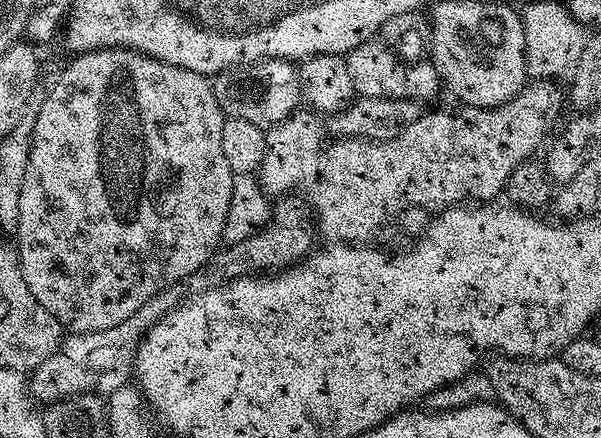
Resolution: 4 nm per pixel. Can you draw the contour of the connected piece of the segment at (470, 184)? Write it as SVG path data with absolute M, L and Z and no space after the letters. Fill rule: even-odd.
M553 79L530 80L525 88L520 89L510 101L503 103L499 107L491 107L490 109L480 109L479 107L467 105L457 107L454 113L429 113L429 111L425 111L422 112L419 119L415 119L415 123L411 123L411 127L401 130L400 135L395 139L387 139L386 141L362 141L359 137L330 139L327 136L327 129L323 124L322 118L316 112L298 111L292 113L287 119L280 121L278 125L268 126L265 135L265 154L263 155L263 161L259 170L259 184L262 190L273 199L292 193L300 195L305 204L313 211L316 232L320 236L322 233L327 239L326 242L329 243L368 242L374 236L374 233L377 232L378 228L388 224L391 219L396 218L397 214L402 213L407 207L423 207L430 211L440 211L454 205L464 205L466 203L489 203L504 194L505 184L511 175L511 171L515 171L515 167L519 167L519 163L530 160L536 154L533 152L537 148L540 150L546 144L547 138L550 136L549 128L556 123L557 116L561 113L561 104L564 106L567 101L563 89L560 89L557 85L560 84Z

